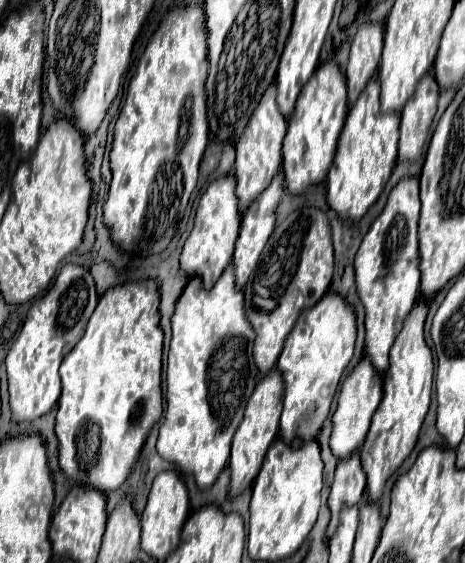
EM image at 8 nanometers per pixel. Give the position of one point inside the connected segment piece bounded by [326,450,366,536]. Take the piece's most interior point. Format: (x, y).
(349, 482)

